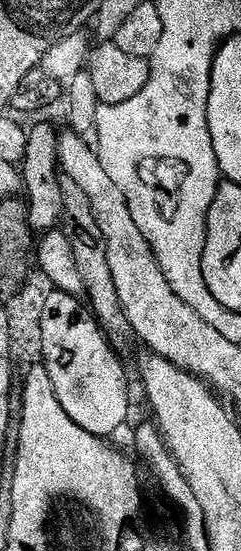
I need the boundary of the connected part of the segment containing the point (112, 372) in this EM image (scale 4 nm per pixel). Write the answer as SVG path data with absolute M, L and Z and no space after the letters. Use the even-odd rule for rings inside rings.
M55 291L45 300L42 361L52 379L56 399L60 399L60 407L68 411L72 423L84 427L84 431L103 439L113 438L113 433L125 426L132 394L126 386L126 369L122 366L123 358L111 349L109 341L102 333L102 328L94 319L94 314L79 298Z

